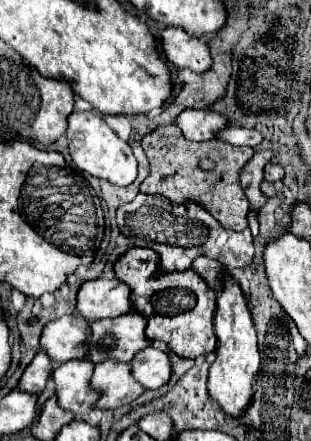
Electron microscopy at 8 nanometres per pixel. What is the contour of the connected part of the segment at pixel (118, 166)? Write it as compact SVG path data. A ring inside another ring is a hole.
M73 112L69 116L69 154L79 170L89 172L95 178L103 178L115 186L129 186L137 178L137 160L127 142L123 142L95 112Z

